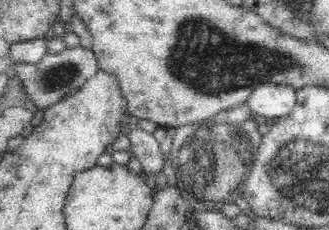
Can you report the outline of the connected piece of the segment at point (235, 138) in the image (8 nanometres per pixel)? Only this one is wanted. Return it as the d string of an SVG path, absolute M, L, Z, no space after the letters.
M243 103L233 106L229 111L219 112L208 120L177 128L171 144L170 160L176 172L179 193L193 210L217 212L220 208L225 208L225 204L234 201L235 197L242 196L243 182L247 179L247 173L256 159L257 149L262 141L254 116L248 105Z

